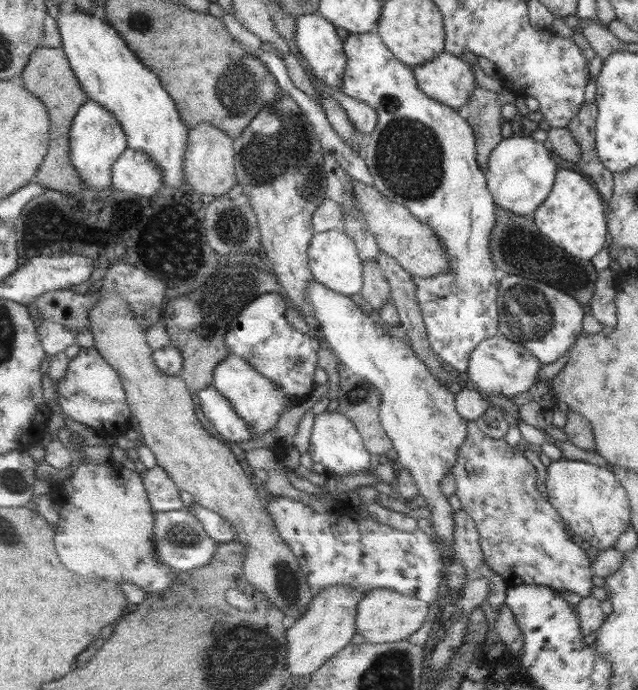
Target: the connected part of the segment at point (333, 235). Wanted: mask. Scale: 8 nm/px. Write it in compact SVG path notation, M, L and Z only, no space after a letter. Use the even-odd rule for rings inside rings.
M335 229L314 234L310 244L310 267L314 277L327 288L347 296L360 294L364 287L364 260L357 245L344 230Z

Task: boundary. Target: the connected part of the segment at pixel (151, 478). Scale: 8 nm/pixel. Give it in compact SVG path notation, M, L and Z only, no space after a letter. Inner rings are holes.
M162 466L147 469L143 474L143 484L149 493L151 504L156 511L181 510L183 500L179 496L177 484L169 478Z

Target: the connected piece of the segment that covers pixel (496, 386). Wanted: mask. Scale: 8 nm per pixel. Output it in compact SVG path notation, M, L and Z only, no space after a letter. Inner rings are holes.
M498 334L493 338L484 340L473 351L467 374L471 382L485 394L490 392L494 395L501 394L513 398L517 394L533 388L542 364L543 362L526 346Z

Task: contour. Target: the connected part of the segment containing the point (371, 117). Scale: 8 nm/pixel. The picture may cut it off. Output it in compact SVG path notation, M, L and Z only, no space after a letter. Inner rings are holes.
M333 89L330 92L331 96L337 99L339 104L345 109L345 112L348 112L351 122L360 133L368 136L375 130L379 116L372 106L351 98L351 96L339 89Z

